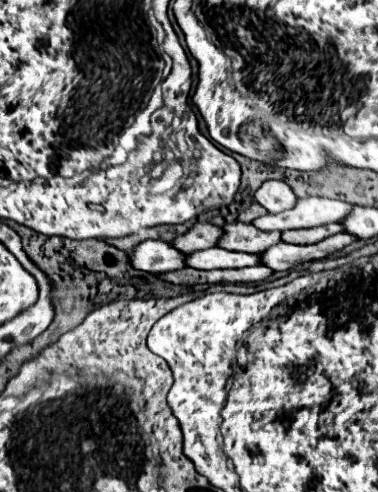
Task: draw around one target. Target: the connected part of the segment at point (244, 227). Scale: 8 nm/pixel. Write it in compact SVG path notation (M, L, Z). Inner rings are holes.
M234 222L234 224L224 224L222 230L224 230L224 234L222 234L218 246L224 250L262 254L272 244L282 242L280 232L262 232L262 230L256 230L252 224Z

